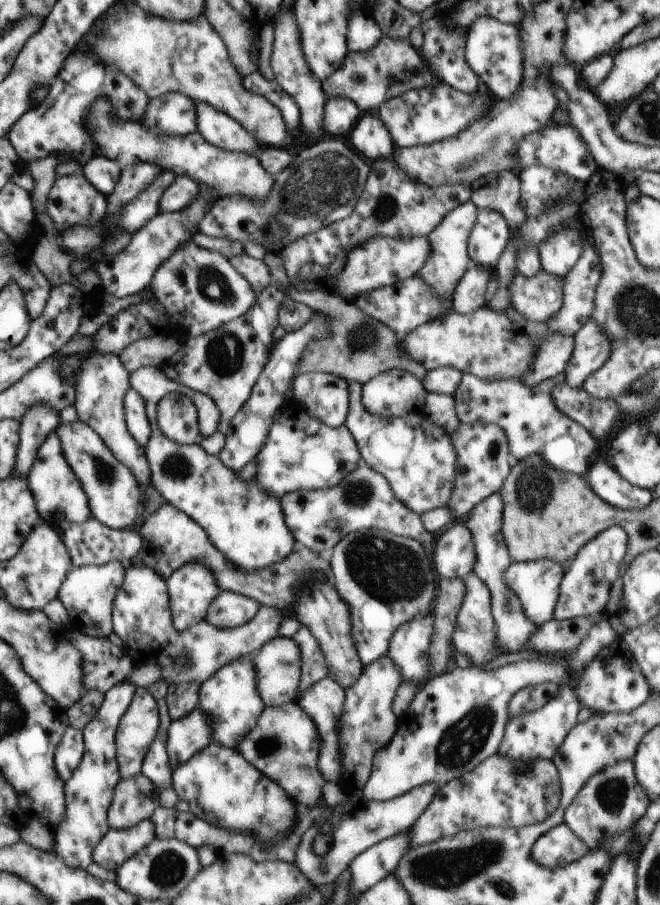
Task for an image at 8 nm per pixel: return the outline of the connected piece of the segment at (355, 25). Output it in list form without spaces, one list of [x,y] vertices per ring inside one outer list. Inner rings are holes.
[[[363,10],[351,13],[347,32],[347,47],[349,52],[364,53],[373,49],[376,42],[382,38],[382,31],[373,17]]]

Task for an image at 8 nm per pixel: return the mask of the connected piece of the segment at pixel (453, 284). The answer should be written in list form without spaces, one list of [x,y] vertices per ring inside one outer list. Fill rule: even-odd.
[[[471,200],[462,203],[454,210],[446,213],[442,222],[427,236],[431,246],[431,254],[426,264],[419,270],[418,275],[441,300],[444,309],[441,310],[440,316],[454,311],[452,310],[454,291],[472,262],[468,254],[468,241],[472,227],[475,225],[478,211],[479,209]]]

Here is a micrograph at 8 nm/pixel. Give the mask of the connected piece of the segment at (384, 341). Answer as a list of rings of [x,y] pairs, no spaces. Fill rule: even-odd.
[[[268,250],[263,261],[270,267],[272,278],[287,290],[290,298],[296,302],[306,304],[318,315],[326,316],[327,326],[332,330],[330,340],[311,345],[309,351],[304,352],[300,357],[294,378],[306,372],[327,372],[342,377],[348,382],[356,381],[364,384],[384,371],[402,369],[411,372],[423,382],[427,370],[421,362],[414,361],[408,353],[403,353],[399,349],[400,334],[396,334],[394,330],[389,329],[386,324],[380,322],[377,318],[361,311],[353,300],[321,290],[299,291],[296,287],[292,287],[289,284],[289,278],[280,253]]]

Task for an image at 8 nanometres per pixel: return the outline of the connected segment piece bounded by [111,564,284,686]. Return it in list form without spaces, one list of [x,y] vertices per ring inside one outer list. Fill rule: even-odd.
[[[132,564],[126,568],[126,580],[118,590],[111,617],[114,619],[116,638],[120,638],[124,651],[141,655],[141,661],[160,666],[162,680],[168,686],[210,680],[229,662],[248,657],[263,648],[276,635],[282,619],[277,608],[262,606],[258,614],[246,625],[235,629],[220,629],[208,621],[200,621],[185,631],[176,631],[168,582],[154,568],[144,564]],[[184,655],[188,665],[180,667],[177,660]]]

